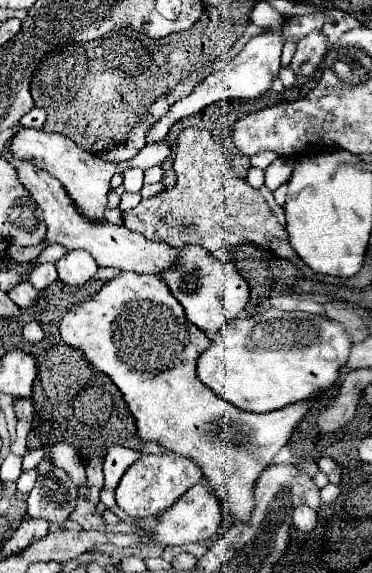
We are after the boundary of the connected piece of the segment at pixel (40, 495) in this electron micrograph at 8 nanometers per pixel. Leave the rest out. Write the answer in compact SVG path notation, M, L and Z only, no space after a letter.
M48 461L38 465L38 473L38 481L28 495L26 515L64 527L76 509L76 487L66 471L56 469Z

